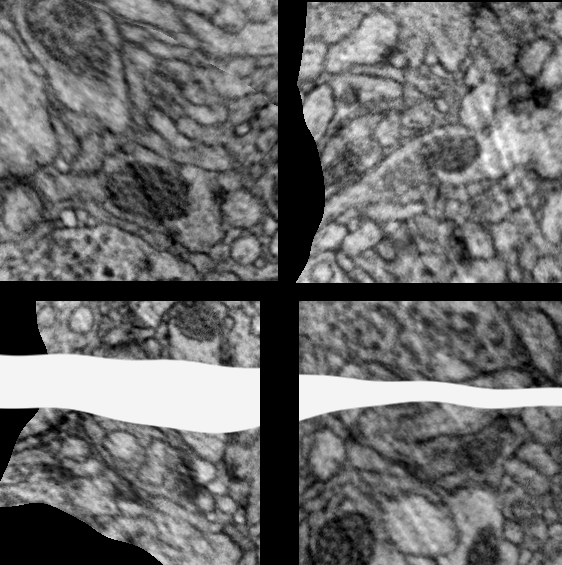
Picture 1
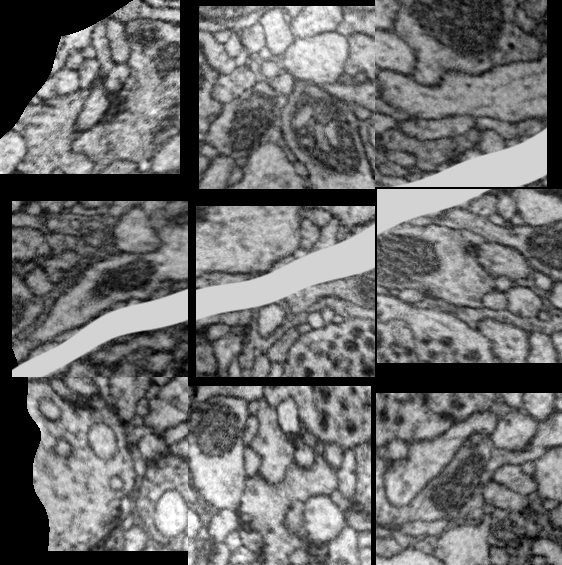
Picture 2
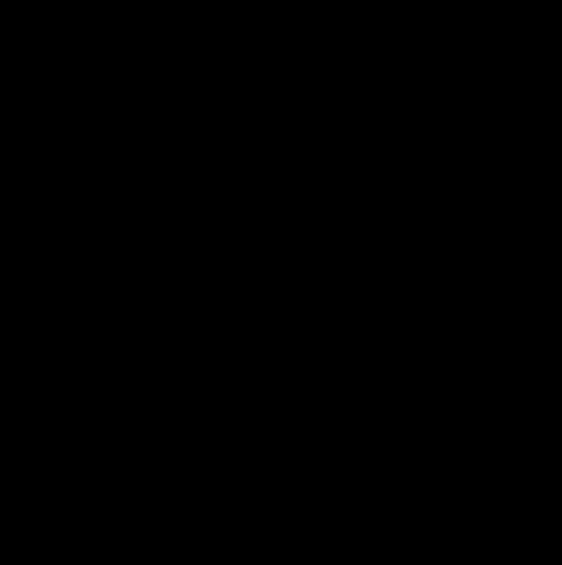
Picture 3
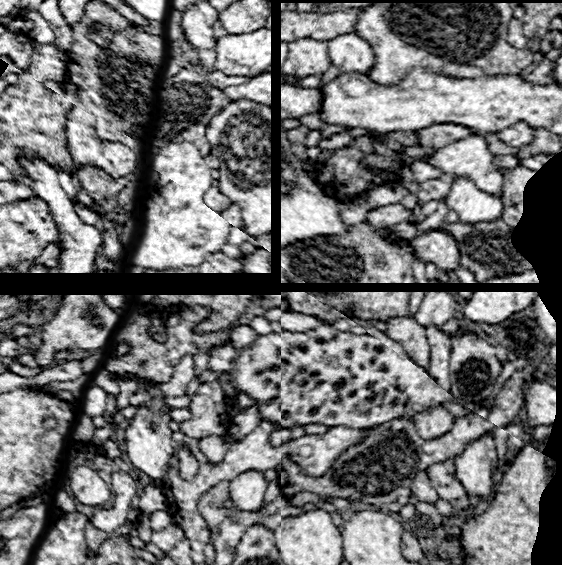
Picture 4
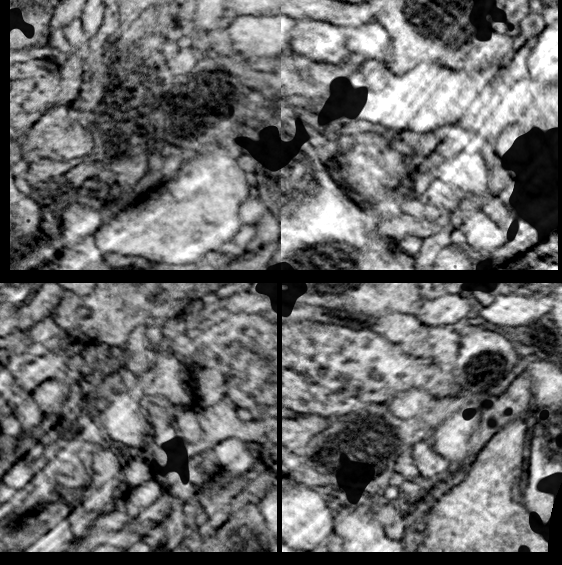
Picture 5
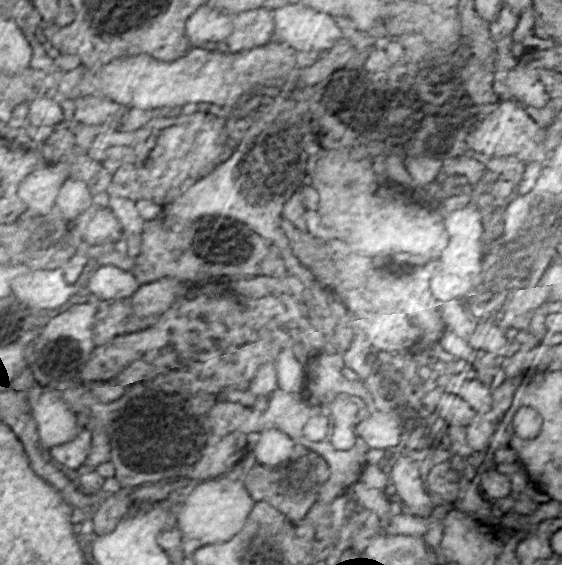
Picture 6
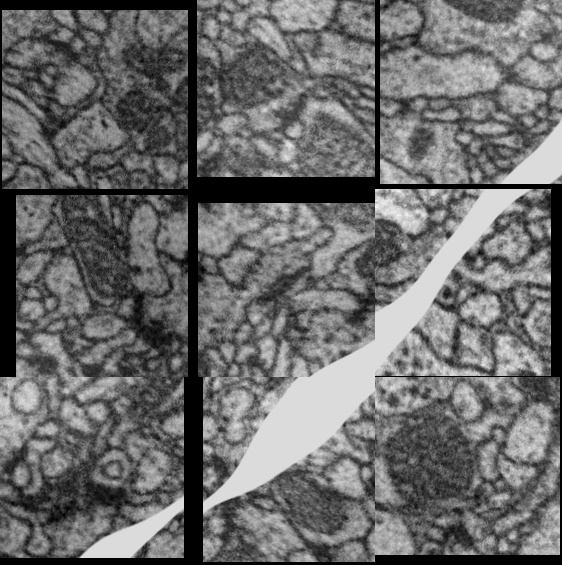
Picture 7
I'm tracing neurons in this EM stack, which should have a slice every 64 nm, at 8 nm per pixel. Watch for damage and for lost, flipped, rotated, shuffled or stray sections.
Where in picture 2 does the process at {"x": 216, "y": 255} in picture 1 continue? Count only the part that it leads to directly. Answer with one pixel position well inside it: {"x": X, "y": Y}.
{"x": 495, "y": 300}

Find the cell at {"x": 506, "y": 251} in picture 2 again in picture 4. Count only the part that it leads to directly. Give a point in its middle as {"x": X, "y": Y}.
{"x": 439, "y": 248}

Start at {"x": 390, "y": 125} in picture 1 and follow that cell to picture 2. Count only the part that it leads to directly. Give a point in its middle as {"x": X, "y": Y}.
{"x": 38, "y": 283}

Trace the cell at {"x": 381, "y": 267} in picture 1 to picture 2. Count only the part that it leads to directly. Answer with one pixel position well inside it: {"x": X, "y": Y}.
{"x": 78, "y": 385}

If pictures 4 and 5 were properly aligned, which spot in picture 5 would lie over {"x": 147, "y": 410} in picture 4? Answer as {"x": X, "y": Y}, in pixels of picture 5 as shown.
{"x": 112, "y": 377}

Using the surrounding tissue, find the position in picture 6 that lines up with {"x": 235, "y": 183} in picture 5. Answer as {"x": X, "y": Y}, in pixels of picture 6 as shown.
{"x": 323, "y": 172}

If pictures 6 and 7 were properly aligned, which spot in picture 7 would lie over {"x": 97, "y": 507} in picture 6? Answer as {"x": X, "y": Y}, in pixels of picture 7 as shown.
{"x": 494, "y": 527}

